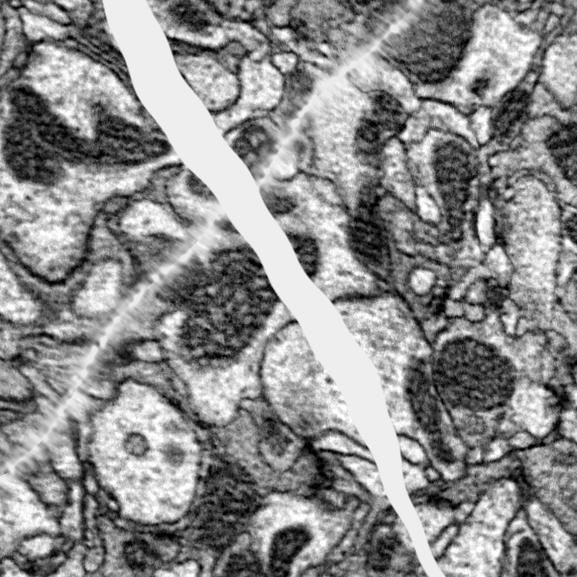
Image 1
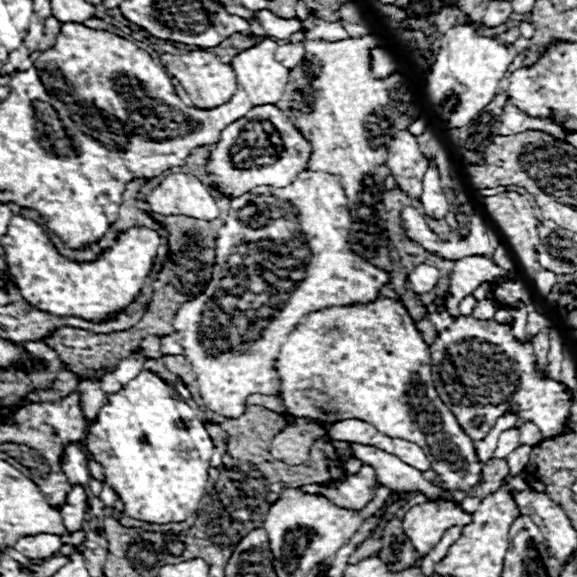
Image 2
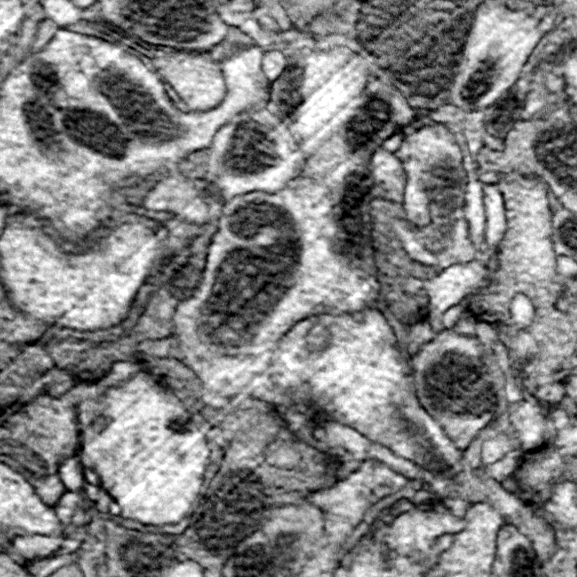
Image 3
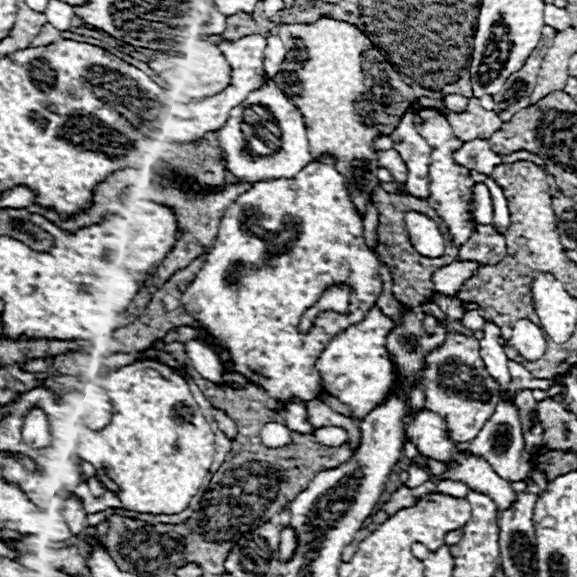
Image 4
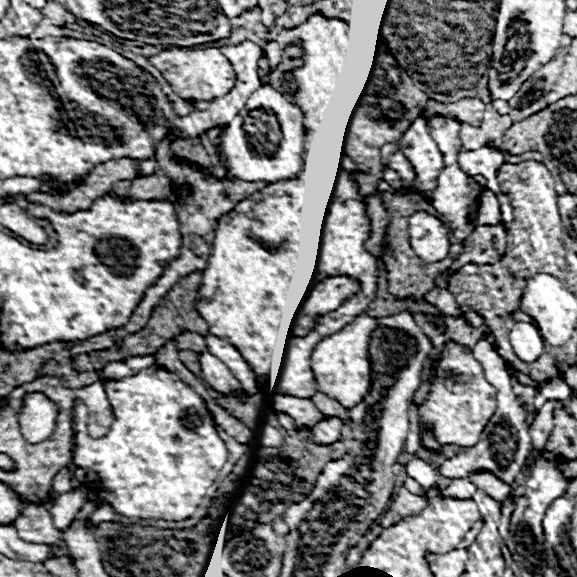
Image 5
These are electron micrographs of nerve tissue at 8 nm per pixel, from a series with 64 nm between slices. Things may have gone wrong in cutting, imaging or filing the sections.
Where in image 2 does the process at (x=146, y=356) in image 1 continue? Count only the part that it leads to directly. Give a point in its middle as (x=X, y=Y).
(x=169, y=345)

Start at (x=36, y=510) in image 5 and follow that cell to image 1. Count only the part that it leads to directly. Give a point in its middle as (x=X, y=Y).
(x=39, y=548)

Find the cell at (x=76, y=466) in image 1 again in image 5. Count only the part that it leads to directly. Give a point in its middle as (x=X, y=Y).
(x=62, y=482)

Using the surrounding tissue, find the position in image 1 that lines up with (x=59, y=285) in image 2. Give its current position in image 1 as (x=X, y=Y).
(x=30, y=304)

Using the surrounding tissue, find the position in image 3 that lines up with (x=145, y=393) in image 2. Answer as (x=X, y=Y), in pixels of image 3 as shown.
(x=140, y=396)

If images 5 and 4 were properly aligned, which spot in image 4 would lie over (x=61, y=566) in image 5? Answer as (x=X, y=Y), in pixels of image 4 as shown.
(x=75, y=561)

